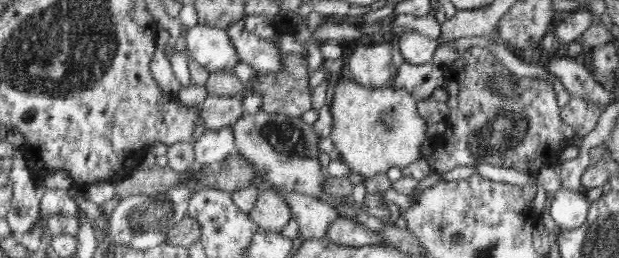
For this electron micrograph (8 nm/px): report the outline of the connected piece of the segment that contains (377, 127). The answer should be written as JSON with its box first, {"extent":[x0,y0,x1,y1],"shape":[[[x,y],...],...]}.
{"extent":[329,77,428,181],"shape":[[[344,77],[336,85],[334,99],[330,101],[330,113],[332,113],[333,124],[329,137],[332,139],[334,147],[338,149],[339,157],[342,157],[342,161],[350,167],[352,173],[364,177],[364,181],[372,179],[378,173],[386,173],[388,169],[404,168],[416,161],[416,159],[420,158],[420,147],[426,141],[428,125],[426,125],[424,117],[420,115],[416,119],[400,117],[400,107],[404,107],[400,103],[396,107],[392,105],[386,111],[386,103],[384,103],[382,97],[386,97],[386,89],[368,89],[368,86],[354,83],[350,77]]]}

